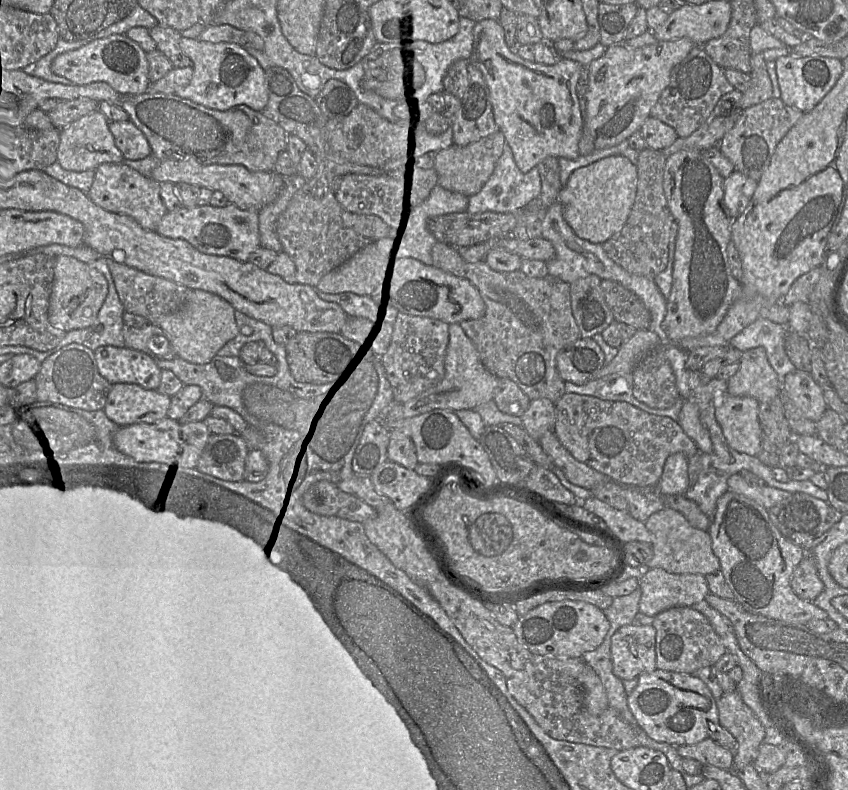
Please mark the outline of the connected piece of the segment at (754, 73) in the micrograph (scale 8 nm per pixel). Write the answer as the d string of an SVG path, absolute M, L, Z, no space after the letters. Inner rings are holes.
M751 53L750 65L751 83L748 89L742 94L742 110L773 97L772 83L762 53Z

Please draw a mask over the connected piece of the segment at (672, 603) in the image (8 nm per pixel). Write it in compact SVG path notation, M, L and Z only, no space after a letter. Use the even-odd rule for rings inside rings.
M652 568L639 579L641 599L639 612L655 617L674 607L691 607L709 593L705 576L672 574L662 568Z

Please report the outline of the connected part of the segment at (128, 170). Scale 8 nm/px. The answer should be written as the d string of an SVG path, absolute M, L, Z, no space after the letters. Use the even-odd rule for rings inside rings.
M103 163L95 169L89 198L103 209L132 217L145 230L156 228L168 211L160 196L160 183L125 163Z

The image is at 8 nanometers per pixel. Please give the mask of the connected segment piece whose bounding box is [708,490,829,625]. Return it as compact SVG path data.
M728 490L717 501L708 529L712 550L720 562L726 583L735 600L748 612L793 624L824 620L828 614L811 601L800 599L790 586L793 571L805 550L787 540L772 523L766 508L754 500Z

